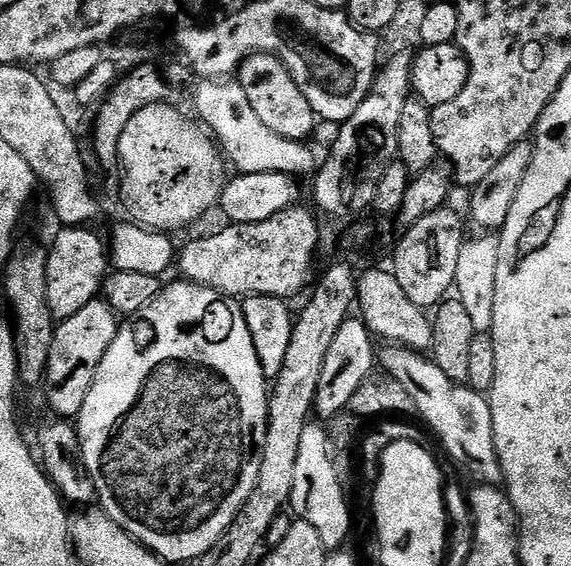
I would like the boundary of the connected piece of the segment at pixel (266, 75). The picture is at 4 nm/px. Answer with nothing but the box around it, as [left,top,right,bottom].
[236,51,316,142]

